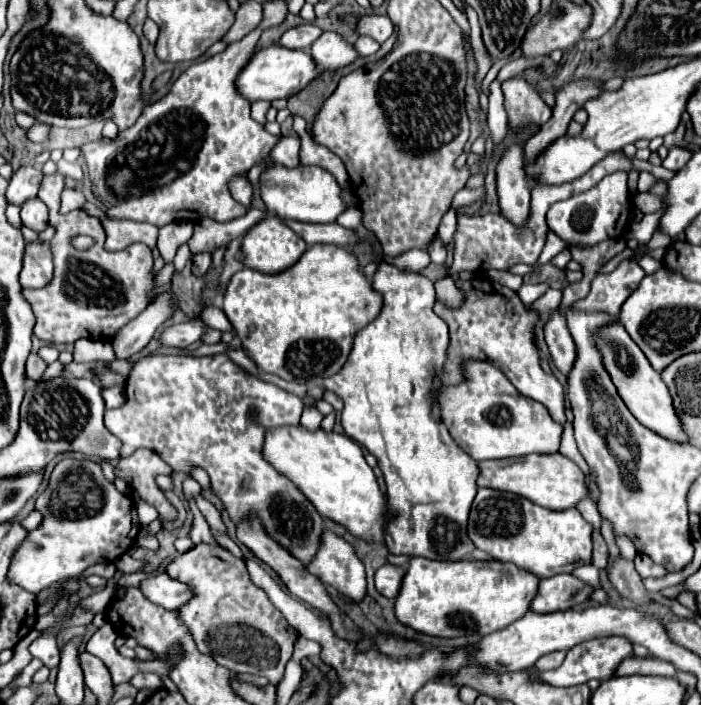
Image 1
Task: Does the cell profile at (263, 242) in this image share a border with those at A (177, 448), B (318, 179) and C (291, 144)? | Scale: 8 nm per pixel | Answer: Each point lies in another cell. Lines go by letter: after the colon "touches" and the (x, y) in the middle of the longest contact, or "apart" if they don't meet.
A: apart
B: touches (275, 214)
C: apart

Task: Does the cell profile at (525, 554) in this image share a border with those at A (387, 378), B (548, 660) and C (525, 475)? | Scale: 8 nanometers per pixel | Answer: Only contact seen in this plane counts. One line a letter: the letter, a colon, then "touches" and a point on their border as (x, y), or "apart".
A: touches (468, 520)
B: apart
C: touches (525, 498)

